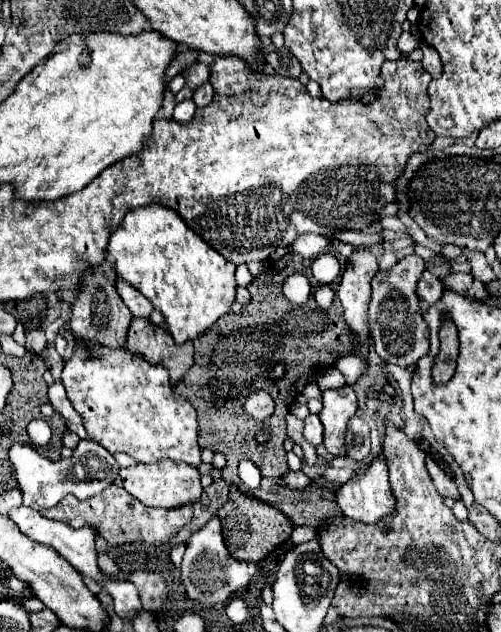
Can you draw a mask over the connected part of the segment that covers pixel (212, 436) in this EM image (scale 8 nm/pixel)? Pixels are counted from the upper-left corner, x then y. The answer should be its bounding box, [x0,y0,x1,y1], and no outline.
[174,253,352,529]

